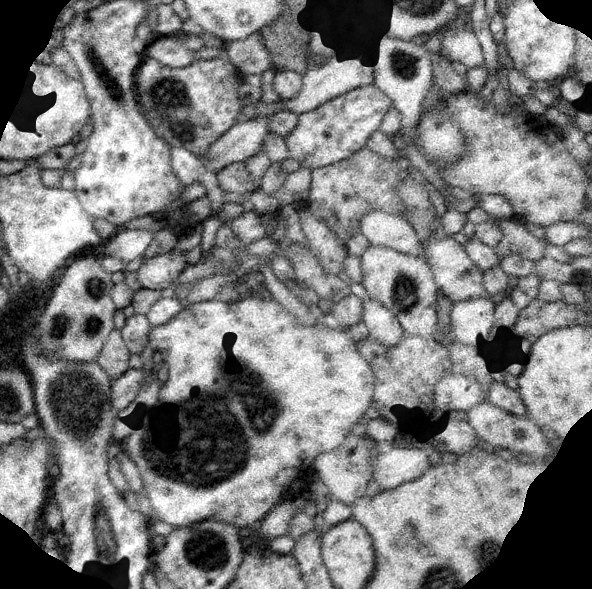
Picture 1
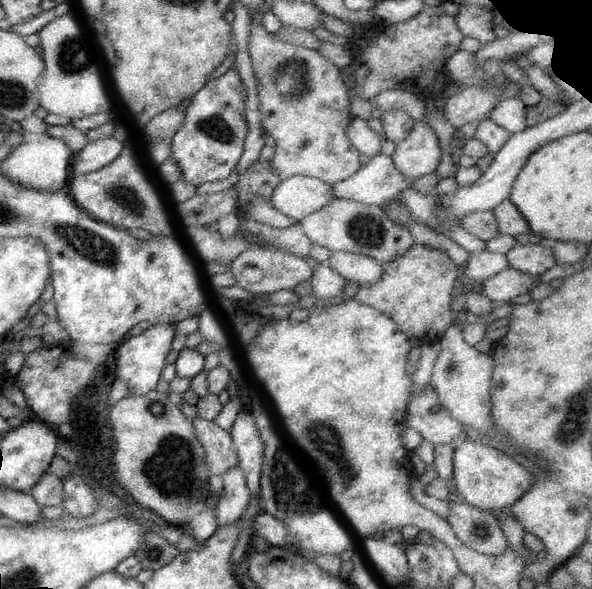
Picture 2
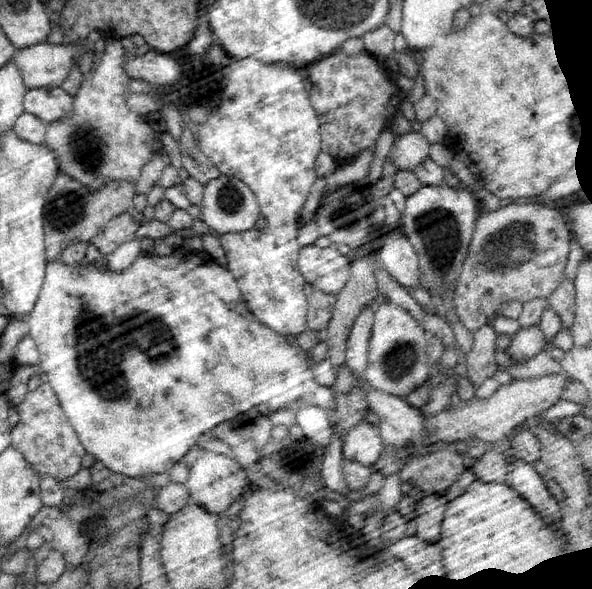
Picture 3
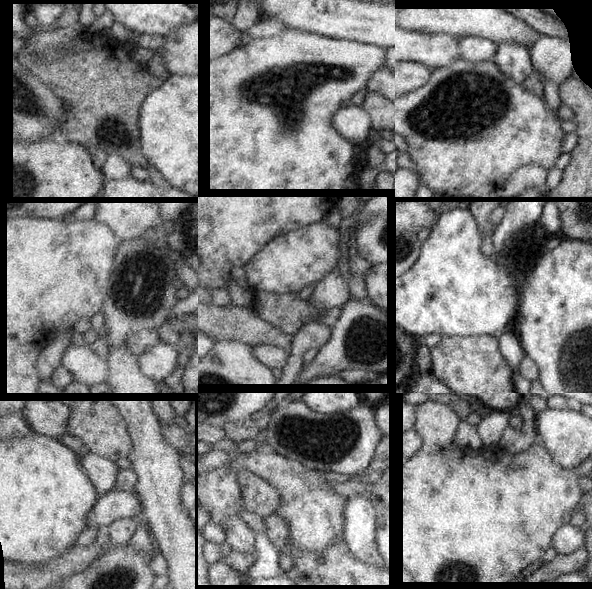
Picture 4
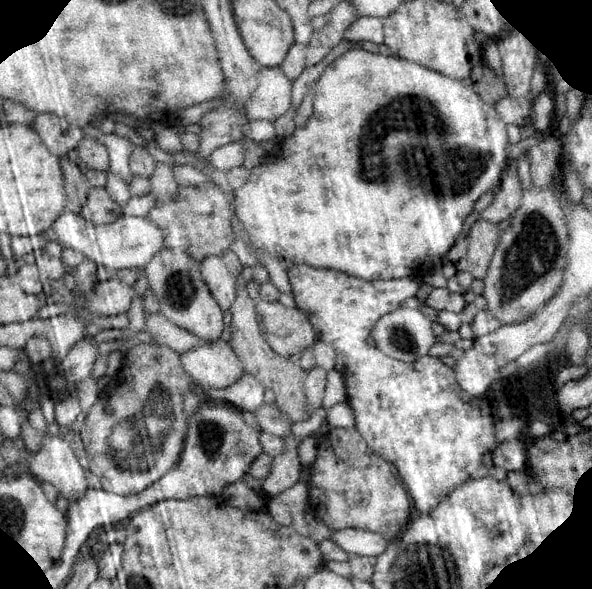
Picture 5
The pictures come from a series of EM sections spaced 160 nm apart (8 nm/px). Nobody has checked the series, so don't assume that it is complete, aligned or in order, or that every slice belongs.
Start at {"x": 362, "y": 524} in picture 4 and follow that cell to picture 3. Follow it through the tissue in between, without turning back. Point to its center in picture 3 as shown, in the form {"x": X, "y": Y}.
{"x": 568, "y": 184}

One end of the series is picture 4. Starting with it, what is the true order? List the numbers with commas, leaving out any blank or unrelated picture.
4, 3, 5, 2, 1

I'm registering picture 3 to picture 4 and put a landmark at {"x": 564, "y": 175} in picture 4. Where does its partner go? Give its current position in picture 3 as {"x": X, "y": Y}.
{"x": 146, "y": 37}

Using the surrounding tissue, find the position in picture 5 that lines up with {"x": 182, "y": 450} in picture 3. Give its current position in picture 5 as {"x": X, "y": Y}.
{"x": 312, "y": 102}

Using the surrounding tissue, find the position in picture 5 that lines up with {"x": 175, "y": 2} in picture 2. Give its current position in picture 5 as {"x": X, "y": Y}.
{"x": 156, "y": 582}

